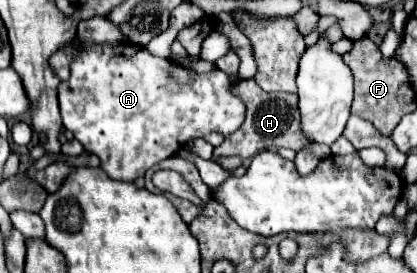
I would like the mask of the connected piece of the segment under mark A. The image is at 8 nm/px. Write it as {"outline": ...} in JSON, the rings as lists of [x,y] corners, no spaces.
{"outline":[[[75,36],[65,46],[75,48],[77,52],[71,60],[69,80],[61,82],[57,88],[63,126],[73,132],[75,140],[79,140],[87,152],[99,156],[101,168],[113,180],[133,182],[135,178],[143,176],[153,164],[159,164],[161,160],[177,154],[185,142],[205,138],[211,132],[229,136],[237,128],[241,128],[245,120],[245,102],[237,94],[233,94],[233,84],[221,70],[195,72],[169,58],[155,56],[147,48],[123,42],[97,44],[83,42]]]}

